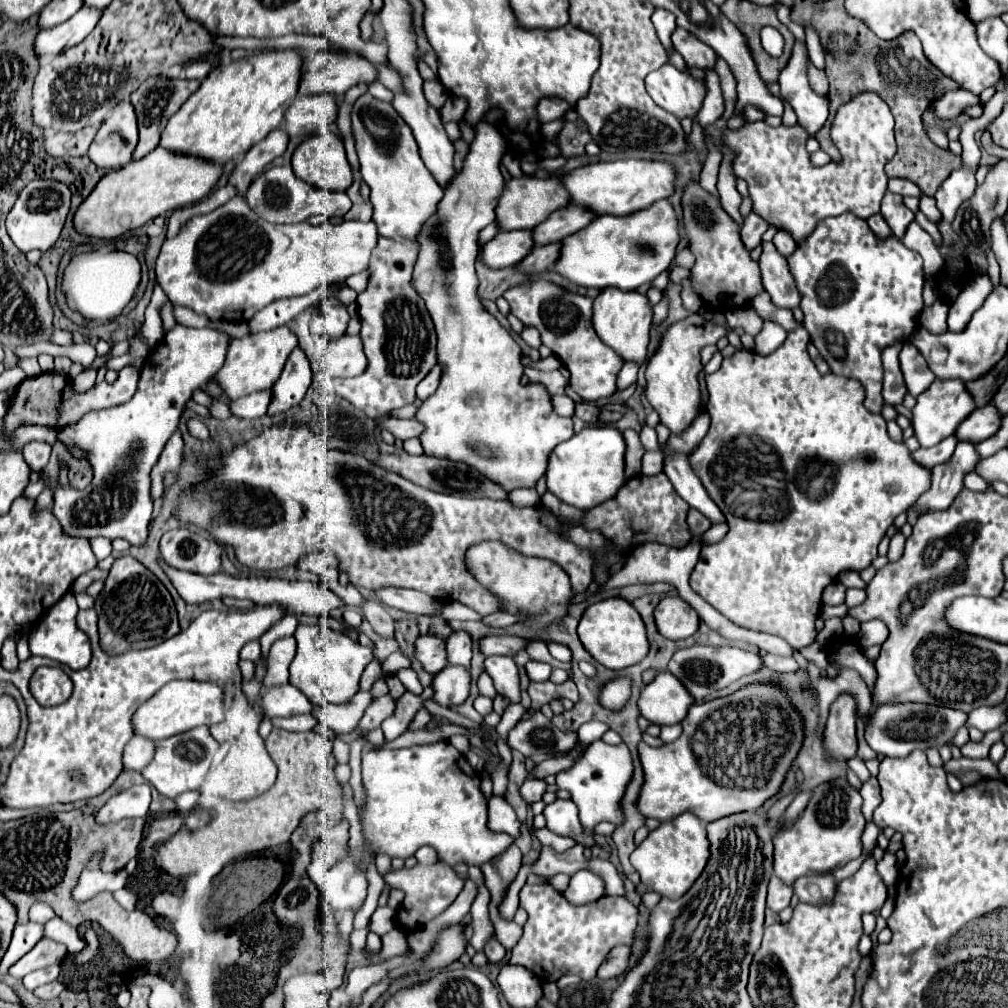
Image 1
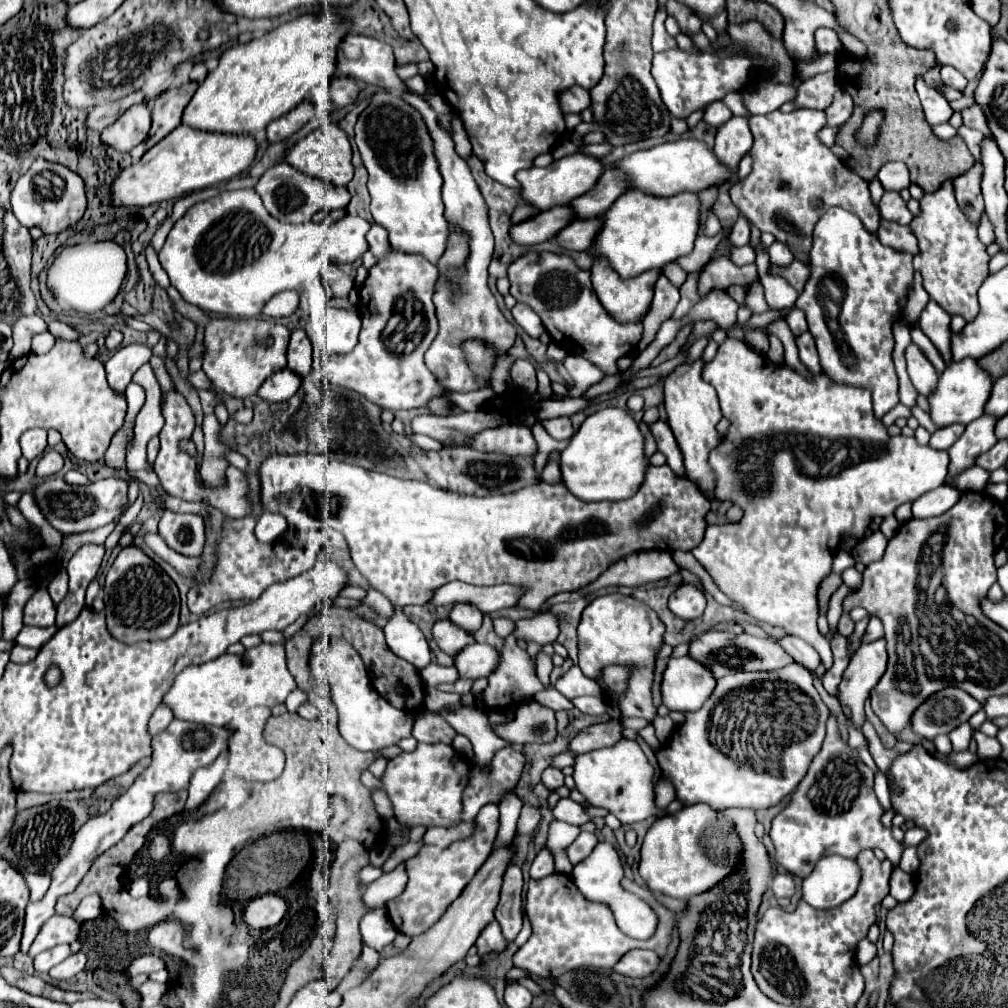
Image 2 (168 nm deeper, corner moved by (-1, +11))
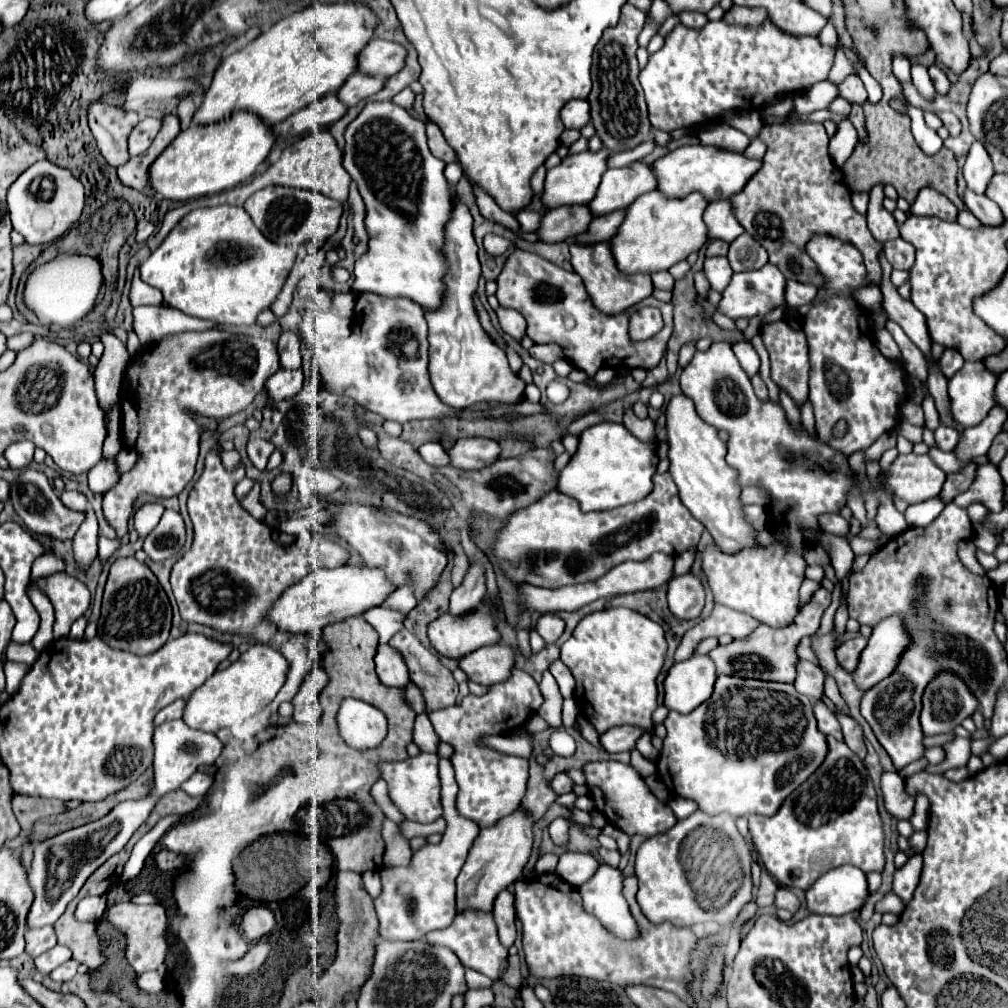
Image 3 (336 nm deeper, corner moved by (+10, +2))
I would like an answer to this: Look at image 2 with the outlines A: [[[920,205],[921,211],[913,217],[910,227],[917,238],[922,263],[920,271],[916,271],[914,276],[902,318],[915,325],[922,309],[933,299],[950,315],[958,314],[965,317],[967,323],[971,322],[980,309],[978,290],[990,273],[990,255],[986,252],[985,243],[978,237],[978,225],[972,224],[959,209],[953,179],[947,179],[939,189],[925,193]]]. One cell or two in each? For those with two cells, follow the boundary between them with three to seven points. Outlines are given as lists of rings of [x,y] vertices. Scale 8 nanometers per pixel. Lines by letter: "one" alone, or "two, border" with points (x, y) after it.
A: two, border (920, 270), (922, 286), (930, 298)

